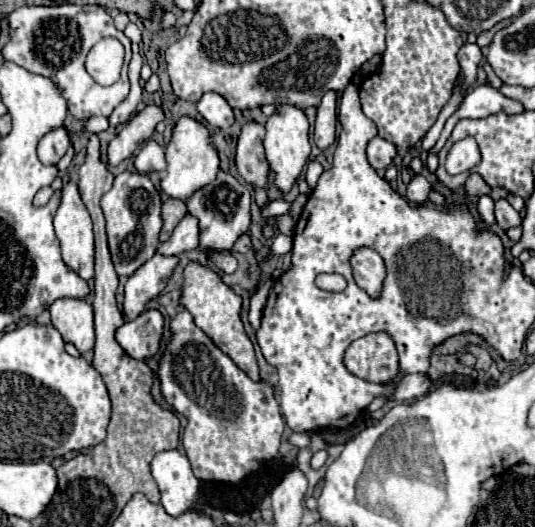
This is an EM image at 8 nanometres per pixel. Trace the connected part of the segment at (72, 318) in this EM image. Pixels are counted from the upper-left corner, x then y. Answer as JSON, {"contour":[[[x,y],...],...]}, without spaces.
{"contour":[[[56,299],[50,305],[52,325],[60,331],[66,343],[72,343],[80,353],[86,353],[94,347],[94,323],[92,323],[92,305],[84,299]]]}

